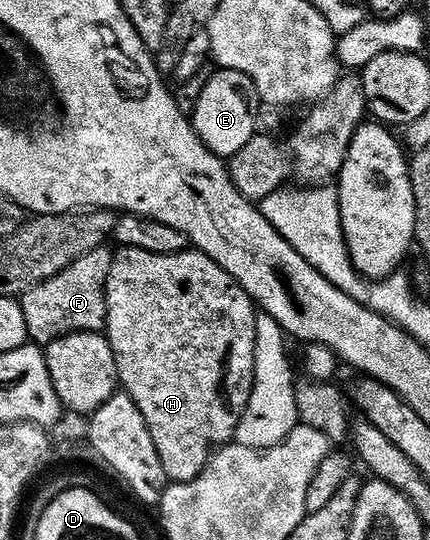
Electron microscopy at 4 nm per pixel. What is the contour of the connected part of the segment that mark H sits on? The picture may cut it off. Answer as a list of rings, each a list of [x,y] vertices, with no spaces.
[[[139,248],[118,249],[113,255],[111,276],[105,278],[105,295],[109,311],[104,333],[115,352],[120,385],[123,387],[124,393],[128,394],[129,399],[139,408],[139,412],[143,412],[143,420],[149,425],[151,440],[155,440],[159,460],[163,460],[166,479],[170,483],[195,480],[205,472],[205,465],[209,463],[211,451],[232,443],[236,439],[237,425],[251,400],[255,380],[255,328],[257,327],[258,307],[248,292],[222,266],[217,266],[215,260],[211,260],[196,248],[190,248],[182,254],[172,254],[171,256],[159,256],[151,252],[143,252]]]

